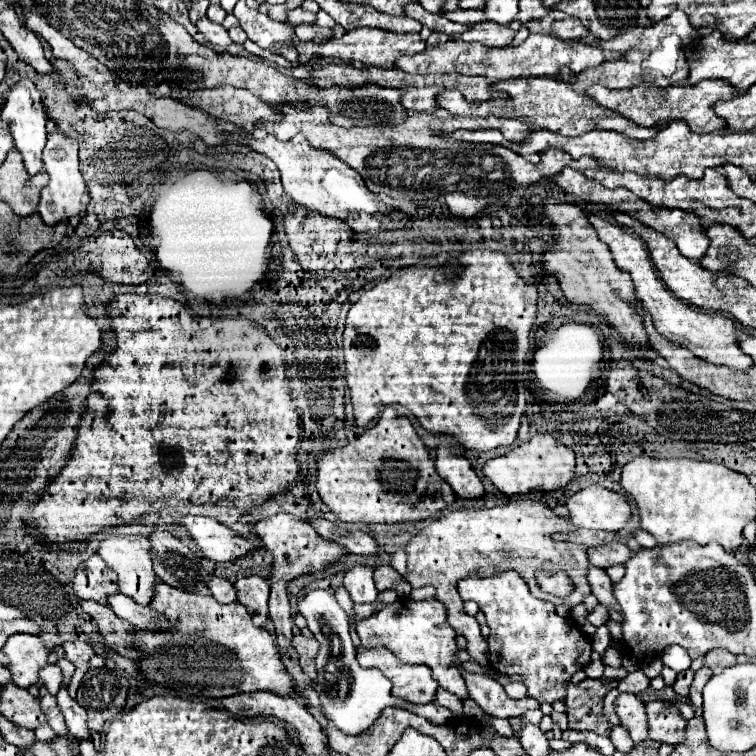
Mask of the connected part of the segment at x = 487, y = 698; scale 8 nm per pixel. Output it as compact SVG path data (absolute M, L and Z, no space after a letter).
M456 662L458 670L462 672L464 680L466 680L466 686L468 686L468 694L470 698L480 706L484 708L486 714L490 716L498 716L498 718L512 718L512 716L522 716L526 710L530 708L538 708L540 704L526 696L522 700L510 700L506 694L504 694L504 688L492 680L490 676L484 676L484 674L474 674L474 672L468 672L464 670L464 666L460 662Z

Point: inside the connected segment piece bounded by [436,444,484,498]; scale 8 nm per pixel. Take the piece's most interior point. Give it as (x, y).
(456, 470)

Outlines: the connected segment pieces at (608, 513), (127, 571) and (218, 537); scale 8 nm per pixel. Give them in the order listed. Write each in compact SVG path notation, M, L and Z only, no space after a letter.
M586 486L566 500L570 522L580 528L618 532L632 514L628 500L602 486Z
M106 536L100 540L96 554L116 572L118 576L118 590L126 596L130 596L140 606L148 606L152 600L152 584L158 580L152 570L152 558L150 558L150 544L144 536Z
M188 514L182 518L180 526L188 530L190 538L198 544L202 554L214 562L228 562L258 548L256 542L238 536L214 518Z

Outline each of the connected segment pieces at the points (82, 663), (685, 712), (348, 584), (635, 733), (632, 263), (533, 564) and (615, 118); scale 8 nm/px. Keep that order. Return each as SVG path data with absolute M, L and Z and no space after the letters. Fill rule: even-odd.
M66 642L62 646L64 646L64 656L76 666L72 682L80 682L84 672L88 670L88 660L94 656L94 652L86 642Z
M664 700L664 702L668 702L668 704L674 706L674 708L678 708L678 712L680 712L680 716L682 716L684 720L690 720L690 718L694 716L694 708L692 708L690 704L686 704L684 700Z
M354 566L344 576L344 588L350 592L354 602L372 602L378 596L374 586L374 568L372 566Z
M620 694L614 702L614 710L620 718L620 726L628 730L634 742L648 738L648 724L644 716L644 704L634 694Z
M598 218L596 220L590 220L592 226L596 228L598 232L598 238L608 244L608 248L612 250L614 254L614 262L616 266L622 270L622 272L628 272L632 276L632 282L634 282L634 292L636 292L636 298L642 302L644 308L648 308L648 312L652 314L652 320L654 320L654 328L670 342L678 344L678 346L684 346L688 348L694 356L698 358L704 358L712 364L722 364L722 366L728 366L728 368L736 368L736 370L748 370L754 362L750 356L746 356L740 348L738 348L738 338L734 334L734 322L730 316L722 314L722 312L714 312L714 316L702 312L702 310L696 310L694 306L688 306L688 302L676 298L670 288L660 280L656 278L656 272L654 272L654 264L652 264L652 258L644 246L644 242L630 234L628 228L624 226L612 226L610 222L602 222L598 226Z
M510 500L508 504L494 506L494 508L448 512L446 516L432 520L426 528L420 530L420 534L412 536L412 540L406 544L408 566L402 580L408 582L412 588L420 588L420 586L436 588L436 600L440 600L446 606L450 626L456 632L464 634L468 640L466 652L480 666L486 668L490 664L488 640L480 634L480 626L476 618L462 612L462 600L456 592L458 580L478 572L482 576L488 576L502 570L516 570L536 598L548 600L556 606L576 606L582 602L586 594L590 594L588 580L586 580L586 568L590 564L586 558L586 546L578 546L570 542L554 542L550 538L554 532L568 532L570 528L572 524L566 518L556 516L546 504L532 502L532 500ZM544 560L554 562L558 568L566 570L568 576L574 580L574 592L568 598L556 598L544 594L536 586L534 570Z
M520 78L520 80L506 80L498 82L496 90L506 90L510 96L508 98L496 98L496 100L486 100L486 102L468 102L458 90L446 90L438 96L438 106L452 114L462 114L462 116L502 116L502 118L520 118L534 128L544 128L562 136L580 136L588 130L616 130L624 132L626 136L638 138L638 140L648 140L660 132L660 124L654 124L650 128L640 126L608 108L602 108L594 98L588 94L572 88L568 82L560 82L556 78Z

